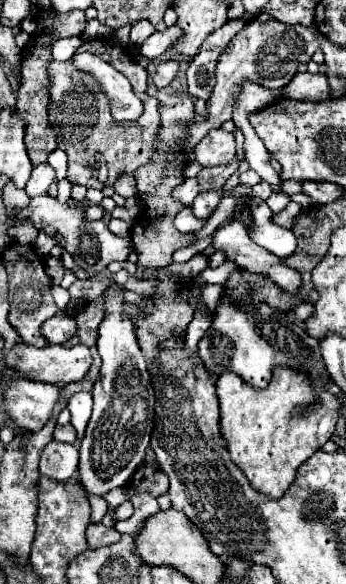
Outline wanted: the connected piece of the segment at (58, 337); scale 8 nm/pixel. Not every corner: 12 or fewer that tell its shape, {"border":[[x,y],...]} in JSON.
{"border":[[57,313],[41,327],[43,337],[61,345],[77,331],[77,321]]}

